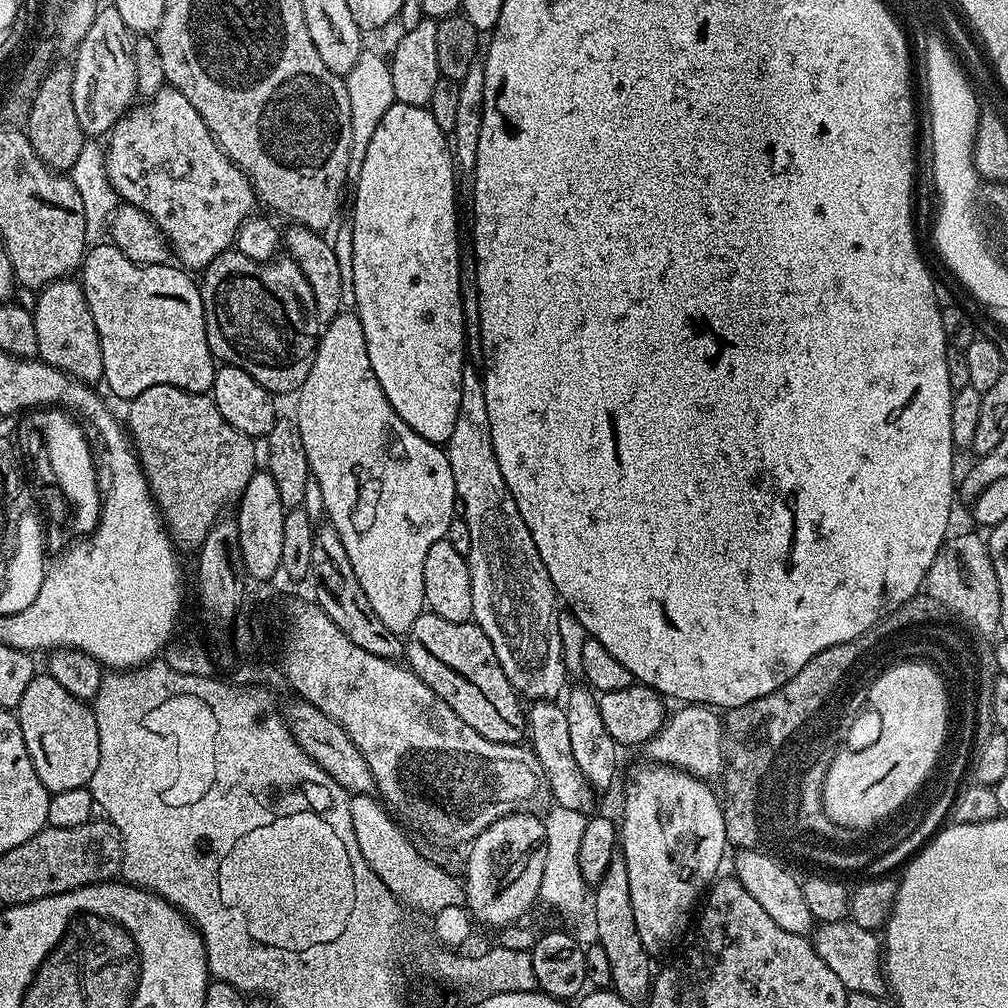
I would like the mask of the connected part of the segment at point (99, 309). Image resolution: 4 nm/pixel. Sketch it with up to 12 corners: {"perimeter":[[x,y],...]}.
{"perimeter":[[111,242],[78,280],[123,402],[208,394],[217,361],[197,281]]}

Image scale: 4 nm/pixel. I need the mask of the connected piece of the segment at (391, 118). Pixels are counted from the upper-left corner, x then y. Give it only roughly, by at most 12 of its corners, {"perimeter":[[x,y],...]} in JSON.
{"perimeter":[[394,103],[354,182],[350,296],[394,410],[447,445],[466,361],[456,180]]}

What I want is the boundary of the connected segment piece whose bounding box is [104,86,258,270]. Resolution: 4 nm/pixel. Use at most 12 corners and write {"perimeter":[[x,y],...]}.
{"perimeter":[[165,86],[107,133],[117,197],[185,269],[258,208],[202,114]]}

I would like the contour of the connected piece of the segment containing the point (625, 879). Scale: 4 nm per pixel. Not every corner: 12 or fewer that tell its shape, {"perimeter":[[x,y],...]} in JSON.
{"perimeter":[[617,854],[591,893],[595,939],[629,1006],[652,991],[630,874]]}

